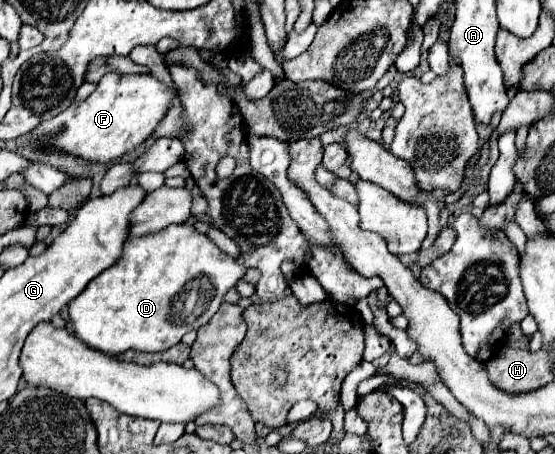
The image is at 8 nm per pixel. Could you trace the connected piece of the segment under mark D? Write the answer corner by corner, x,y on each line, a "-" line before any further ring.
169,225
159,233
129,239
117,263
97,275
85,287
85,291
69,303
69,321
73,323
75,335
81,341
109,355
119,355
129,349
147,353
167,351
167,347
179,343
187,331
199,329
211,321
223,303
225,291
235,287
243,273
245,265
241,265
235,257
219,251
219,247
207,239
207,235
197,233
195,227

